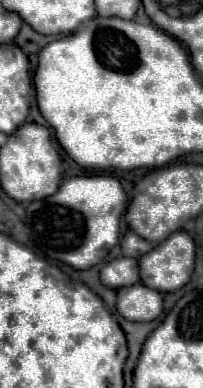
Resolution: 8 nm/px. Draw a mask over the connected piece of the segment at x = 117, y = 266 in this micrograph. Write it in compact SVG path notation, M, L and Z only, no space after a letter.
M117 257L117 259L109 261L101 269L101 283L111 287L111 289L119 289L119 287L139 283L137 259L133 259L133 257Z

